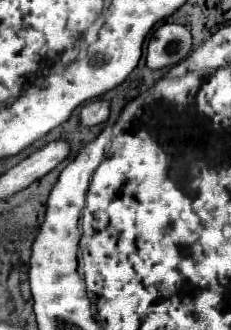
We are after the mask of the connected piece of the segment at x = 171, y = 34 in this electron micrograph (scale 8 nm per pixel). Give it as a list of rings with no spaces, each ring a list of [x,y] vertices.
[[[164,23],[154,31],[148,43],[146,65],[150,69],[164,69],[180,63],[192,51],[192,35],[186,25]]]

